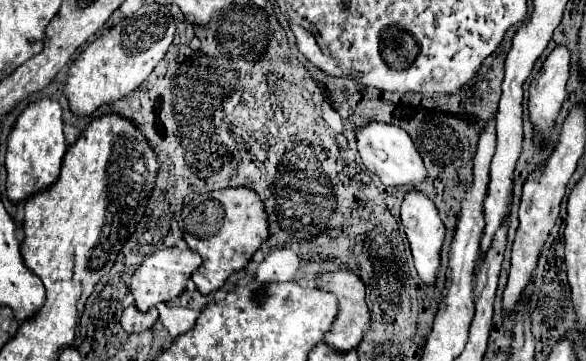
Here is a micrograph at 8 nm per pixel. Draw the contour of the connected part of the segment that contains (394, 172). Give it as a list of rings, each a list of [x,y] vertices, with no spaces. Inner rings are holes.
[[[369,121],[365,127],[355,129],[355,139],[365,169],[377,175],[383,185],[411,185],[427,179],[427,171],[421,161],[421,155],[417,153],[411,137],[401,127]]]

